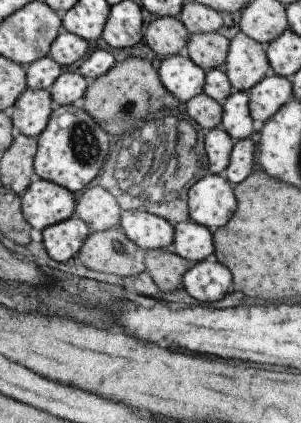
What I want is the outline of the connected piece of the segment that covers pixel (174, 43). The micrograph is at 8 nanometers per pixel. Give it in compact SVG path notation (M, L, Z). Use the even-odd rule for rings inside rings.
M175 17L154 19L143 34L151 50L165 58L184 53L190 36L185 25Z

